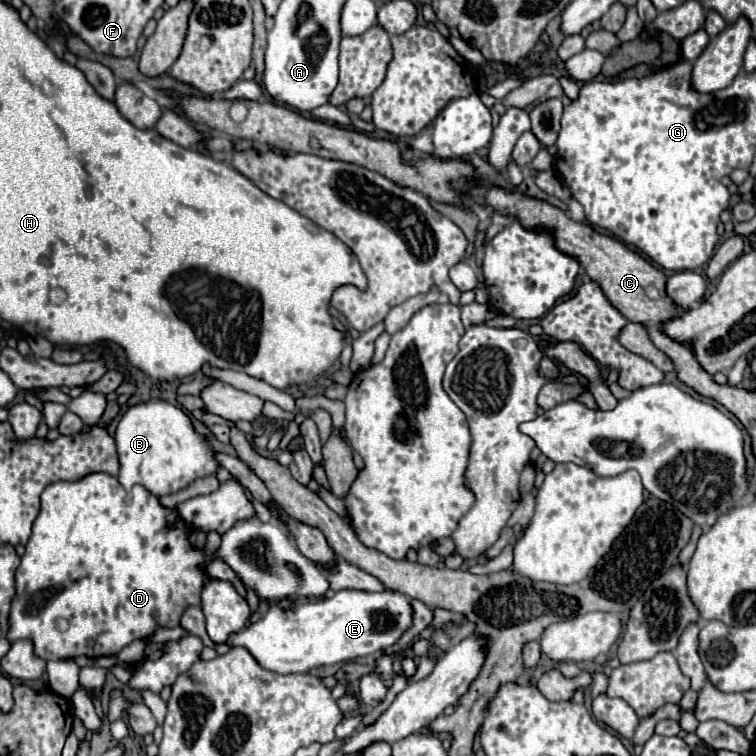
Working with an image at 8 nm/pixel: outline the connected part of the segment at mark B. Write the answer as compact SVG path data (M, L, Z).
M165 400L129 406L117 424L115 444L119 454L117 480L127 492L139 484L155 496L165 496L187 488L197 478L215 476L219 470L215 450L207 438L193 428L193 422L183 408Z

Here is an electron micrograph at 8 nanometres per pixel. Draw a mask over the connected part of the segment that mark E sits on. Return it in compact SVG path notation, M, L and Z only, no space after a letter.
M341 590L329 600L305 602L303 606L295 606L287 612L273 604L261 620L249 624L237 634L231 634L227 642L231 646L247 648L255 660L271 672L295 674L381 652L393 646L411 622L413 606L405 594L395 590Z

